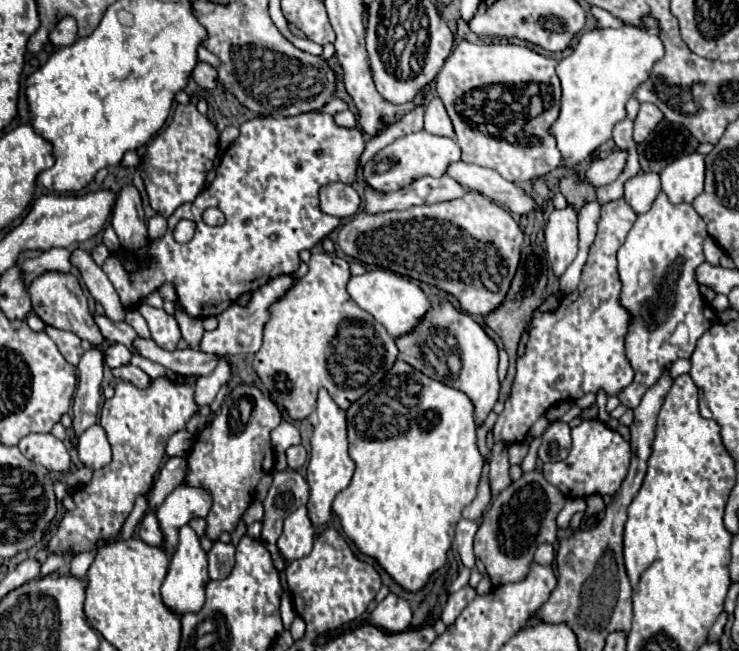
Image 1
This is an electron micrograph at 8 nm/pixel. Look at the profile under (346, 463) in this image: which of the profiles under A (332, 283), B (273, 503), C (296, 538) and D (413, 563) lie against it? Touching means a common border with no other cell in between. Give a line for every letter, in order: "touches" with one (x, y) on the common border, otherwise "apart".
A: touches (329, 396)
B: touches (308, 490)
C: touches (309, 516)
D: touches (351, 460)

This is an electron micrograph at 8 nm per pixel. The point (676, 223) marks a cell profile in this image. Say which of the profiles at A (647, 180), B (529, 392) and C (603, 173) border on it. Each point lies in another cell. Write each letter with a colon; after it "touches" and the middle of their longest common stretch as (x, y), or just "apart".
A: touches (650, 206)
B: touches (624, 308)
C: apart

